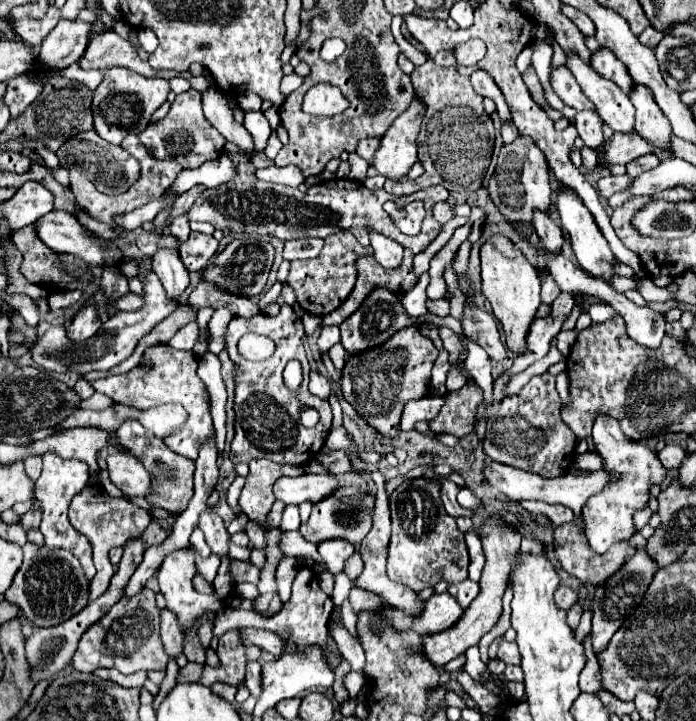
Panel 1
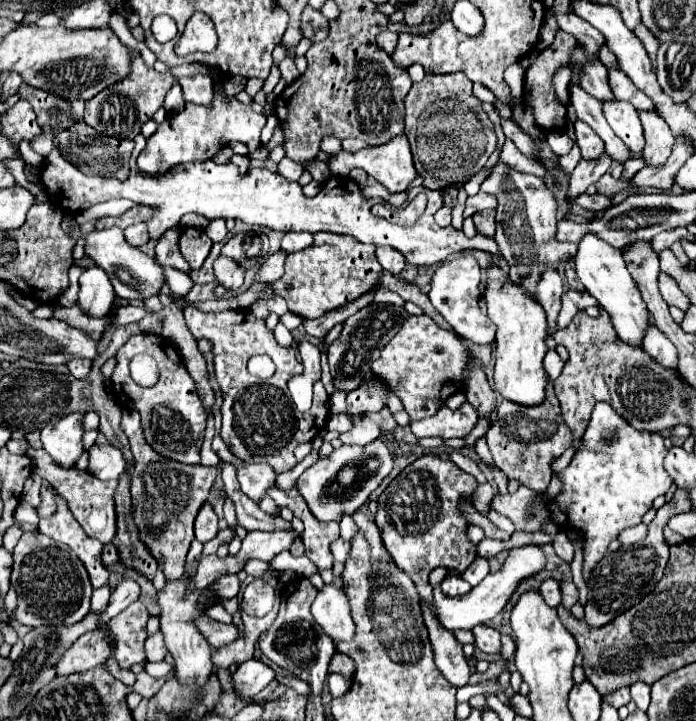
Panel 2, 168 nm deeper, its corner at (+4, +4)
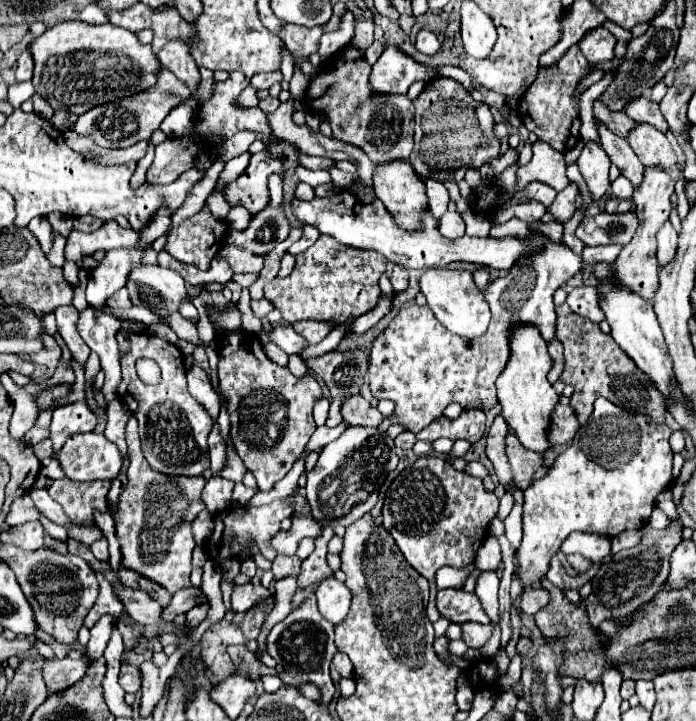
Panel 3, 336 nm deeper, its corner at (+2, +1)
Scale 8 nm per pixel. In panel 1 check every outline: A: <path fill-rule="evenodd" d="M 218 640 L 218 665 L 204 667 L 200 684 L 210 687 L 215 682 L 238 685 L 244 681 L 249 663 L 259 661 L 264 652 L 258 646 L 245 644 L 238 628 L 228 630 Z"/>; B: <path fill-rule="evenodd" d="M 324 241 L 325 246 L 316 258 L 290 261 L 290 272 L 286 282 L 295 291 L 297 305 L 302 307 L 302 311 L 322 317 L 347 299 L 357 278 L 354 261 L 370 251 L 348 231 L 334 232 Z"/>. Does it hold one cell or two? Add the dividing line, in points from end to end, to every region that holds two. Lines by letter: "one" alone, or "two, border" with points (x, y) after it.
A: one
B: one

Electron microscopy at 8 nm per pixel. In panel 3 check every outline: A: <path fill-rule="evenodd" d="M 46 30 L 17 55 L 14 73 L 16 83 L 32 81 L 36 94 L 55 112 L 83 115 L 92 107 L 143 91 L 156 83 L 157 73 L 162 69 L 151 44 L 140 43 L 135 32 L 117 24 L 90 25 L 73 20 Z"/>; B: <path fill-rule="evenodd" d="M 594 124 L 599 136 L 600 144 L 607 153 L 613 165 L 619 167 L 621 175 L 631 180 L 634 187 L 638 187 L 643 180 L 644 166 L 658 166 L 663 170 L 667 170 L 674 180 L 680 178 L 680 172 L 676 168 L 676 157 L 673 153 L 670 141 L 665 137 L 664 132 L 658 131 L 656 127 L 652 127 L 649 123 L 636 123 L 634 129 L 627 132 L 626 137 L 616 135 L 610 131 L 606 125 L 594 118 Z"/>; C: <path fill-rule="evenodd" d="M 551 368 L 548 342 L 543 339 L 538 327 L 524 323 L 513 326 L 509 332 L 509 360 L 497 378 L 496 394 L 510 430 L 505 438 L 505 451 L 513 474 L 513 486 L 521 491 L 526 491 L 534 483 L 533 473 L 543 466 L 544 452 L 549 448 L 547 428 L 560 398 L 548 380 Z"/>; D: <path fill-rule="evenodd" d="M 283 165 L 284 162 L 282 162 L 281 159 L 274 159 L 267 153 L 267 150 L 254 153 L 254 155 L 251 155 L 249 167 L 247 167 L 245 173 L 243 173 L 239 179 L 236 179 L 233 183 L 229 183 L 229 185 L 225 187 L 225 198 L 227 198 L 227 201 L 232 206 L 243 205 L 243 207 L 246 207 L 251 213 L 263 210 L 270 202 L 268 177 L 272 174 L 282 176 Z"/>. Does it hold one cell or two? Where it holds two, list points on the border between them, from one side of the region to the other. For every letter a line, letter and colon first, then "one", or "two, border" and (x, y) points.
A: two, border (27, 49), (33, 62), (32, 80)
B: two, border (624, 138), (633, 152), (644, 165)
C: two, border (510, 431), (527, 449), (543, 454)
D: one

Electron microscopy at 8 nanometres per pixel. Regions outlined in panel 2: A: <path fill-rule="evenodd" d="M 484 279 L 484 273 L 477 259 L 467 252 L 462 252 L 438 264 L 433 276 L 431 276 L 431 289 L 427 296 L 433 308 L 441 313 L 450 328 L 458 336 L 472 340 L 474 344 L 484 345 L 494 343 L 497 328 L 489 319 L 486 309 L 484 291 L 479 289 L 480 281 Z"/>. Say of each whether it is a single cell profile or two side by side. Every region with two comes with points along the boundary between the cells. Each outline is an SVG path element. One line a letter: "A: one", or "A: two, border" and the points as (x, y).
A: one

